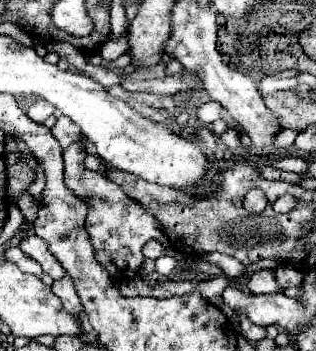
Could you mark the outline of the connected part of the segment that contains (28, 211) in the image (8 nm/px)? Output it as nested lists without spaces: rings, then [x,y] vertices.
[[[29,192],[23,194],[23,198],[17,202],[23,218],[27,222],[33,222],[37,218],[37,212],[39,212],[39,206],[41,206],[41,198],[33,198]]]

